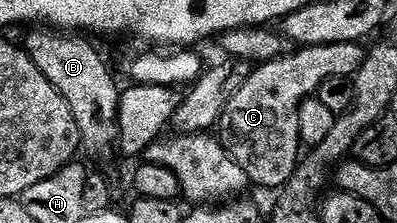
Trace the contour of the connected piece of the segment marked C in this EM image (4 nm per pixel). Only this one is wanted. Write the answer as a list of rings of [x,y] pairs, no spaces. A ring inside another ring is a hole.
[[[359,43],[309,45],[250,70],[251,75],[236,88],[227,103],[225,144],[252,186],[282,190],[301,164],[299,112],[304,101],[314,98],[329,79],[354,78],[366,58],[367,49]]]

